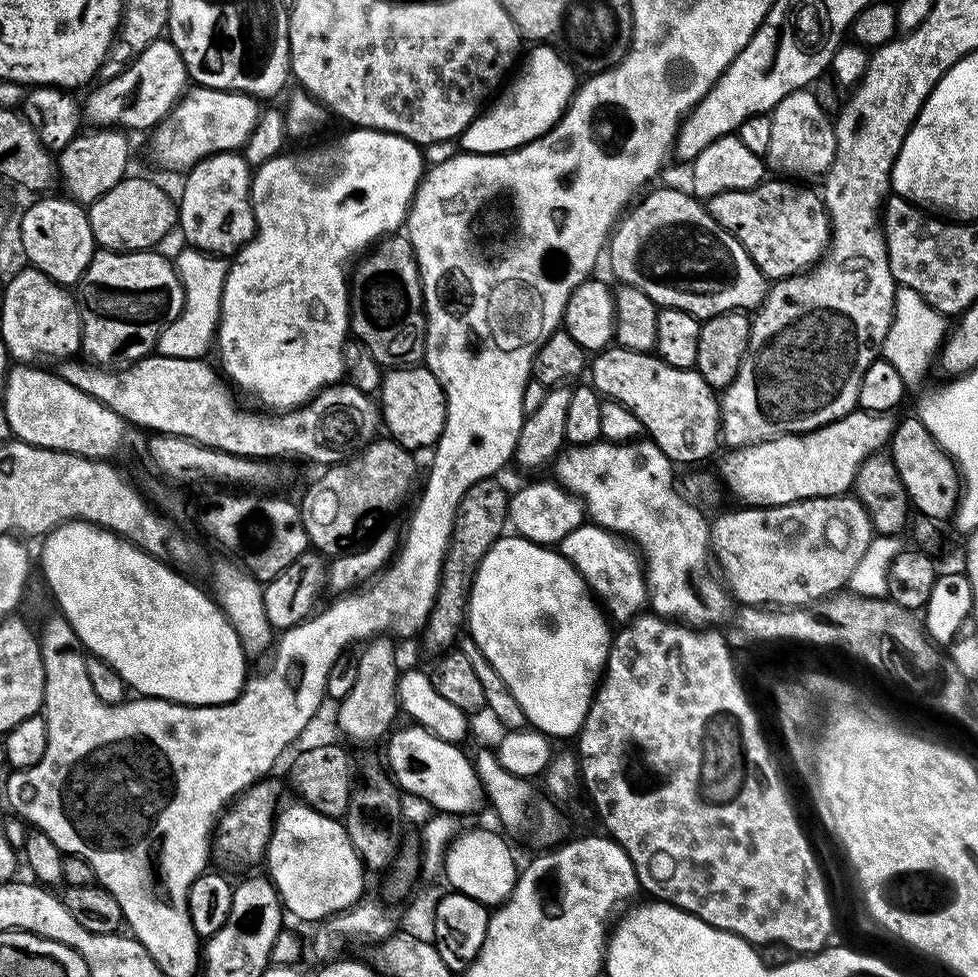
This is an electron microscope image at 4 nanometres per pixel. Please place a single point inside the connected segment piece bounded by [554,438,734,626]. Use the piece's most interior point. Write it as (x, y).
(629, 489)

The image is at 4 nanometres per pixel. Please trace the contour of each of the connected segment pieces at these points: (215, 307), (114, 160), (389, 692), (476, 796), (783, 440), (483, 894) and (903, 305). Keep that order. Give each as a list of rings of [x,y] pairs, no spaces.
[[[184,246],[181,249],[174,256],[174,263],[184,287],[184,310],[173,324],[169,324],[160,333],[156,352],[170,358],[200,358],[205,355],[208,346],[210,348],[213,345],[216,325],[220,322],[222,286],[226,282],[228,264],[221,257],[202,252],[198,248]]]
[[[93,127],[88,131],[92,132],[84,130],[73,137],[72,141],[55,157],[59,183],[61,185],[64,183],[65,190],[63,189],[63,191],[76,203],[85,206],[94,203],[98,198],[102,198],[102,194],[106,194],[106,190],[118,186],[118,182],[125,179],[130,172],[128,169],[128,140],[124,137],[127,135],[121,129]]]
[[[373,638],[363,645],[364,653],[359,653],[356,661],[358,678],[354,678],[350,694],[346,694],[346,698],[339,701],[336,724],[340,727],[341,734],[356,744],[368,744],[379,736],[387,737],[390,729],[397,723],[395,720],[396,716],[398,717],[398,667],[396,668],[396,648],[391,642],[393,643],[388,638]]]
[[[409,723],[407,727],[397,727],[386,740],[386,768],[397,789],[401,793],[409,792],[410,795],[425,800],[430,807],[436,808],[432,810],[440,814],[472,812],[480,803],[483,805],[486,797],[476,773],[476,765],[460,749],[461,745],[438,738],[433,732],[421,728],[419,724]]]
[[[857,410],[797,436],[779,436],[744,448],[725,451],[720,476],[732,487],[744,506],[771,506],[809,500],[819,496],[842,496],[855,485],[864,460],[877,455],[889,443],[894,427],[887,412]]]
[[[472,828],[469,832],[461,831],[456,839],[448,846],[444,854],[442,876],[448,879],[447,887],[454,892],[466,894],[466,898],[474,898],[485,906],[499,906],[507,900],[508,895],[514,890],[518,875],[518,863],[512,857],[512,848],[496,832],[488,828]]]
[[[897,287],[896,305],[894,306],[894,318],[890,330],[886,334],[886,342],[884,343],[883,359],[890,362],[890,366],[894,366],[894,370],[898,370],[898,374],[902,374],[905,385],[912,386],[916,384],[928,372],[928,363],[937,359],[940,351],[940,345],[946,339],[946,317],[938,310],[934,310],[921,298],[918,293],[909,288]]]

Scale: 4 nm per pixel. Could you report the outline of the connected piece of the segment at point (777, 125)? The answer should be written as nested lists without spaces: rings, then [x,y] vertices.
[[[800,89],[792,91],[790,94],[782,98],[778,106],[769,113],[771,120],[770,144],[764,155],[767,167],[776,174],[782,176],[793,176],[796,178],[804,178],[800,176],[817,176],[823,177],[836,156],[837,138],[836,129],[831,117],[826,116],[819,100],[811,93],[811,89]]]

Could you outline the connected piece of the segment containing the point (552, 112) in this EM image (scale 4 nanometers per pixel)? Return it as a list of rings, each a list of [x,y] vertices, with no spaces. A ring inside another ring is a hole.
[[[547,42],[537,43],[529,48],[532,49],[529,50],[528,57],[526,57],[527,52],[523,57],[525,60],[520,73],[518,68],[515,75],[511,77],[512,85],[510,80],[507,87],[503,89],[504,96],[497,95],[458,137],[460,152],[473,152],[483,156],[493,156],[496,152],[512,152],[515,148],[529,144],[542,134],[546,134],[560,121],[562,114],[568,109],[568,104],[576,95],[578,87],[577,69],[573,66],[572,69],[559,56],[561,53]]]

